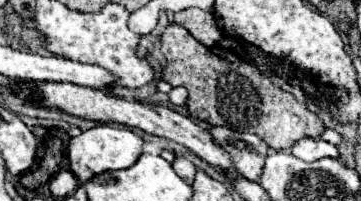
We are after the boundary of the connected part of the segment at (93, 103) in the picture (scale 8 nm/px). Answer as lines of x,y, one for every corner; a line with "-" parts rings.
43,82
43,88
47,88
47,104
51,104
51,108
55,106
57,110
63,110
63,112
73,114
73,116
89,118
89,120
119,122
119,124
141,128
141,130
145,130
149,134
155,134
155,136
173,140
177,144
183,144
193,154
197,154
199,158
203,158
205,162
209,162
211,166
215,166
219,170
229,170
229,172
237,174
235,166
231,164
231,156
227,156
227,152
223,152
223,148
215,148
215,144
211,144
211,136
207,136
207,132
203,132
203,126
197,124
197,122
193,122
191,118
187,118
187,116
171,110
171,108
155,106
155,104
143,104
143,102
121,100
121,98
115,98
115,96
107,96
101,90
93,90
93,88
85,88
85,86
77,86
77,84

